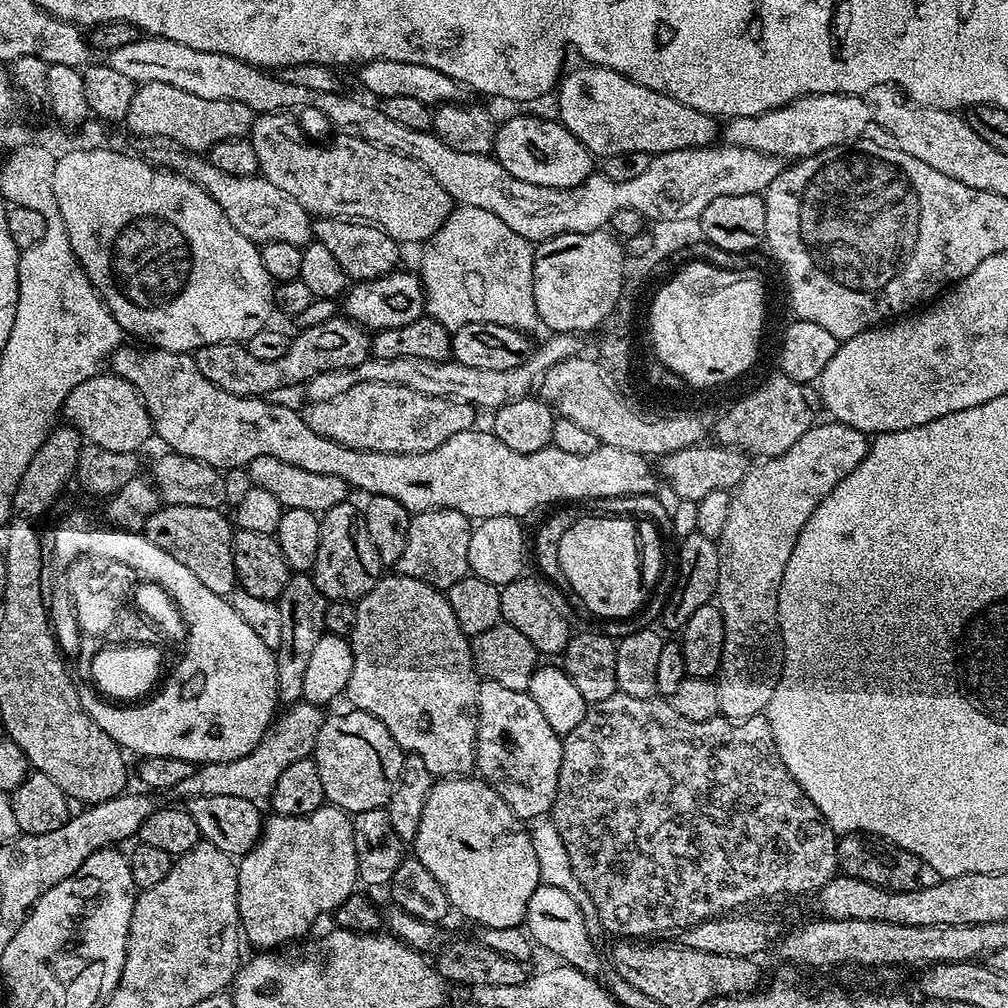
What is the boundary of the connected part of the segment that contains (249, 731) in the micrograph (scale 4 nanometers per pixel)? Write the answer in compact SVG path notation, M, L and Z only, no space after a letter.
M101 526L96 532L88 532L86 546L104 552L104 556L116 556L116 560L124 560L124 564L132 564L132 568L140 568L140 572L148 572L148 576L160 580L160 584L164 584L164 588L180 600L180 608L184 608L184 616L188 616L188 624L192 624L192 640L184 645L176 676L170 678L168 692L164 692L156 704L136 708L136 712L116 712L116 708L96 704L96 696L92 696L88 688L76 686L86 714L90 714L90 718L94 718L94 722L98 722L98 726L102 726L102 730L106 730L106 734L110 734L121 749L129 753L137 752L140 758L165 756L193 762L234 762L234 758L250 754L278 712L275 651L268 648L266 642L262 642L262 638L246 626L246 622L242 622L242 614L234 610L231 599L214 594L214 590L206 590L202 581L188 567L182 566L174 554L166 554L166 550L154 546L154 542L150 542L143 532L123 532L120 528Z

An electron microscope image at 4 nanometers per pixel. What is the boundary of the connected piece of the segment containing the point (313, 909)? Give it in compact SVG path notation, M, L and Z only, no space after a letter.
M325 806L314 810L309 816L277 816L269 815L264 822L264 830L260 833L260 840L246 855L238 860L238 910L240 911L240 926L242 936L256 947L256 950L276 950L279 944L288 944L296 940L319 916L332 914L340 908L358 888L358 858L354 850L354 830L352 829L352 816L340 808Z

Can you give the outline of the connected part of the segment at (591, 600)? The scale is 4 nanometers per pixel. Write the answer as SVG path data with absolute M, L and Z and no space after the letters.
M581 515L582 518L573 519L572 525L566 534L563 535L561 542L558 544L558 559L561 562L562 574L566 574L568 579L568 588L573 592L590 611L596 616L632 616L644 604L644 599L648 596L648 591L656 584L656 579L660 576L660 540L656 528L648 523L647 520L639 518L632 519L626 516L589 516Z

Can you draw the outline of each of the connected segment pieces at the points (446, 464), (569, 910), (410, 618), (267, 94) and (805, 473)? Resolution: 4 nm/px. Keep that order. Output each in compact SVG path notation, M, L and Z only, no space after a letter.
M121 346L111 353L110 368L130 386L138 390L142 402L152 419L152 431L171 451L179 456L198 458L217 470L244 468L254 458L277 456L282 462L290 462L290 466L302 466L302 470L311 470L313 474L330 474L342 478L349 489L356 488L368 496L385 496L402 502L408 511L415 514L429 512L432 508L449 508L458 510L473 522L479 522L495 516L514 516L525 518L535 508L543 504L556 504L559 500L601 500L615 496L651 496L657 490L658 472L650 465L649 457L634 454L634 450L618 450L618 446L606 446L590 450L590 454L566 454L566 450L558 450L549 446L542 450L534 450L534 454L518 454L518 450L510 450L506 442L502 442L492 431L476 432L469 430L462 434L454 434L442 446L429 452L375 452L374 450L358 450L345 444L334 442L314 430L310 430L307 419L300 416L292 408L284 404L271 404L268 398L254 396L235 396L210 382L210 378L198 370L195 355L186 352L167 352L151 346L128 348Z
M541 883L539 887L534 890L534 894L530 896L530 902L527 903L527 914L525 916L525 929L530 936L532 942L540 949L544 948L546 951L558 956L565 965L571 968L581 970L587 977L593 978L596 982L608 987L611 994L616 990L616 984L624 984L626 980L618 974L613 965L604 957L604 959L596 954L596 948L590 938L588 928L590 928L587 920L582 917L582 912L578 906L575 905L574 898L570 894L564 893L561 889L555 889L546 883Z
M391 575L381 578L374 586L374 590L366 593L356 604L358 622L350 637L354 654L354 670L350 673L346 700L352 703L349 705L355 711L365 712L378 718L378 722L382 722L382 726L386 726L386 730L390 730L394 742L398 742L401 750L405 753L418 754L418 758L422 758L422 762L426 762L426 770L430 770L432 777L447 778L471 773L476 768L476 703L482 680L476 671L476 664L472 660L470 637L458 626L458 618L454 618L454 610L450 610L448 597L441 589L432 588L426 582L415 580L409 576Z
M148 36L140 39L144 40L120 44L106 56L106 63L118 70L118 74L126 74L126 78L130 78L133 84L139 86L150 82L166 82L166 86L178 86L178 90L186 90L186 94L195 94L198 98L242 102L242 106L250 106L254 114L284 114L292 110L288 108L317 108L337 128L335 131L339 135L365 140L374 146L397 152L418 162L418 166L426 169L434 178L434 182L438 182L438 186L442 186L457 205L478 206L480 210L490 210L492 214L498 214L498 218L502 218L502 222L506 222L506 226L510 226L514 234L526 238L529 242L543 242L562 234L599 232L609 227L618 210L638 210L638 214L642 214L648 222L665 220L668 224L676 224L679 220L695 221L704 213L706 206L714 202L714 198L722 198L726 194L763 194L770 182L774 182L774 178L778 178L778 174L786 166L781 157L768 156L765 152L753 148L739 148L733 144L721 143L719 146L683 148L658 154L652 157L650 166L646 166L643 174L638 174L638 178L630 178L630 182L610 182L610 178L602 174L593 174L573 188L534 186L534 182L522 182L514 178L510 170L506 170L496 161L495 155L462 154L462 150L450 150L446 142L439 140L436 133L431 130L409 130L408 127L393 122L380 108L379 103L369 102L367 99L359 100L356 96L344 96L343 91L319 92L306 90L306 86L293 86L290 82L282 82L279 74L257 68L255 64L248 64L226 54L194 50L190 46L182 46L182 42L170 42L165 36Z
M835 422L817 423L790 450L777 456L770 456L753 463L744 480L732 492L730 515L726 527L718 541L718 586L715 599L722 610L726 622L726 642L722 646L720 671L715 677L718 686L718 706L720 716L725 720L737 722L758 716L768 711L770 698L780 681L782 667L782 645L780 643L780 624L778 623L778 594L782 586L782 574L786 574L786 562L794 551L794 542L802 534L802 526L814 514L814 510L866 458L870 436L867 432L854 430L854 426Z

